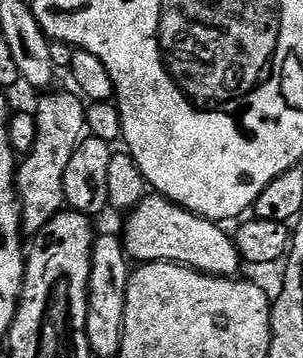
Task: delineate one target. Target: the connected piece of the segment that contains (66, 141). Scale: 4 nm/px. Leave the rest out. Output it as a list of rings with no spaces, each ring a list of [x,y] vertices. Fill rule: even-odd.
[[[70,92],[70,94],[49,94],[46,93],[44,96],[46,98],[41,98],[37,102],[37,110],[35,109],[35,117],[37,119],[37,135],[35,136],[35,148],[31,153],[24,155],[23,161],[18,165],[17,168],[17,192],[19,195],[19,201],[21,203],[21,224],[26,235],[32,236],[50,222],[57,214],[60,214],[63,207],[66,205],[64,196],[64,173],[67,170],[67,164],[71,161],[71,156],[75,155],[75,150],[79,148],[80,144],[87,137],[87,131],[85,128],[85,108],[86,103],[82,101],[76,93]]]

